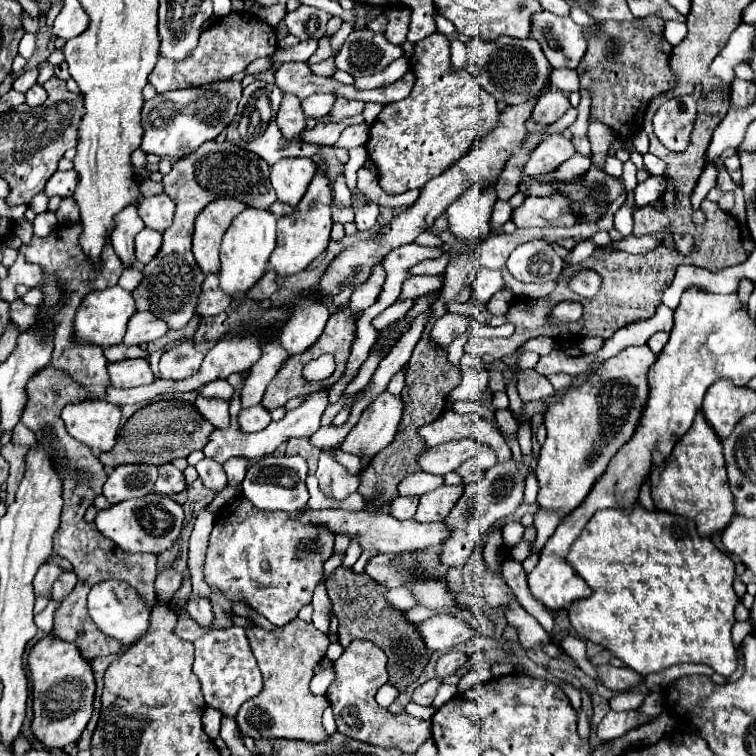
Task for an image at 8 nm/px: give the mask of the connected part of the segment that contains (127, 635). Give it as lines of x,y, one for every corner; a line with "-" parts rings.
120,580
98,582
96,586
92,586
92,590
88,594
88,614
90,614
92,622
98,626
98,630
102,634
116,638
124,648
130,648
130,646
138,644
142,638
146,638
146,634
150,630
152,610
160,604
166,604
162,596
156,594
154,604
150,604
142,594
138,594
132,586
128,586
128,582
120,582

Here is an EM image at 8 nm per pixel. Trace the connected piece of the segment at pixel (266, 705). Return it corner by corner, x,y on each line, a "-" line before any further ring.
250,618
248,622
250,626
246,628
246,636
262,672
264,688
258,696
240,706
236,714
240,732
250,738
296,738
306,742
322,742
328,738
328,734
324,732
320,718
330,702
326,696
310,694
308,684
314,676
316,664
320,664
326,654
330,644
328,636
304,620
292,620
286,626
274,630
264,630

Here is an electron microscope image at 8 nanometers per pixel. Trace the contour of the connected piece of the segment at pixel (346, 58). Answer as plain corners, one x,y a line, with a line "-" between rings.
368,28
354,30
342,48
334,56
334,64
340,70
346,70
354,78
370,76
378,70
384,70
396,58
400,58
404,50
400,46
392,46
384,34
376,34

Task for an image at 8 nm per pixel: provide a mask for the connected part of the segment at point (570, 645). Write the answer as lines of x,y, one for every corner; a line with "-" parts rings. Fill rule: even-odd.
568,635
561,641
560,645
576,660
576,664
582,668
584,674
588,674
590,678
594,678
598,682
596,670
594,670
594,666
586,658
586,648
584,648
584,641
582,639

